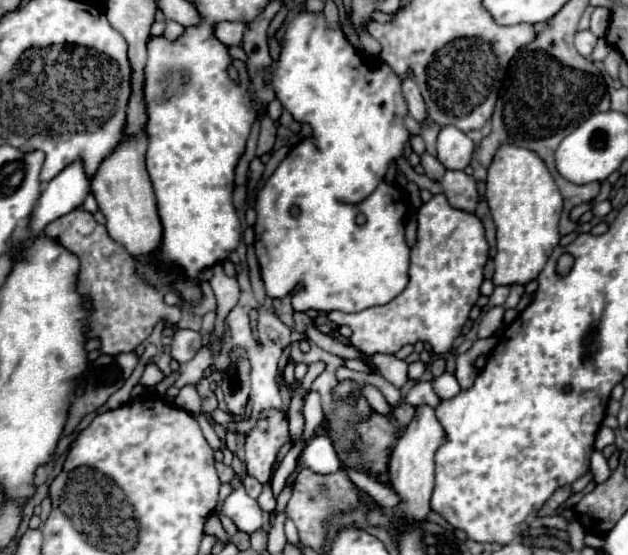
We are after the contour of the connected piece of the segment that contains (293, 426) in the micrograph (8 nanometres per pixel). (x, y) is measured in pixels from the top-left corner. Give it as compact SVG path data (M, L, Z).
M295 390L293 392L293 398L291 398L291 408L289 408L289 434L293 436L293 440L297 440L303 432L303 426L305 426L305 418L303 418L303 396L301 396L301 390Z

